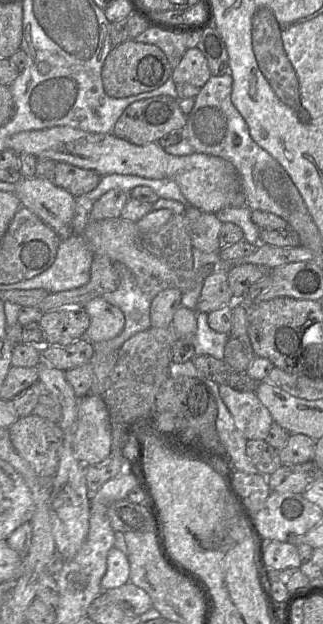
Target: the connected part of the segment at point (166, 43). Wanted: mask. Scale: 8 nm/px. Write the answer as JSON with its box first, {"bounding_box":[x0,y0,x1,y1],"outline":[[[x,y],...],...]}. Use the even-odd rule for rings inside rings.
{"bounding_box":[134,28,187,69],"outline":[[[147,28],[135,37],[134,40],[158,46],[165,53],[172,69],[177,67],[187,50],[185,35],[174,34],[155,28]]]}

